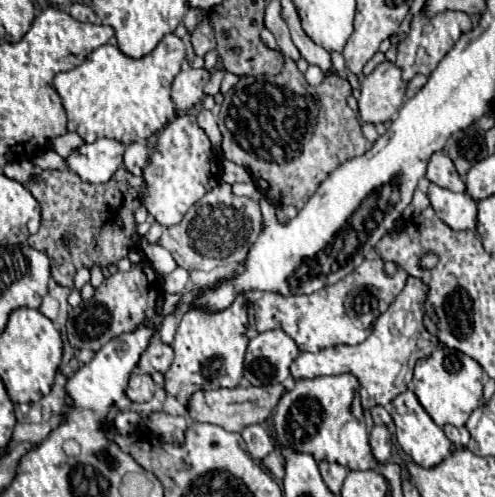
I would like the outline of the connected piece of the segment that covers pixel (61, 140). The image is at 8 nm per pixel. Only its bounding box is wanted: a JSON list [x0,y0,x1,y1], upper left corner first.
[49,133,75,157]

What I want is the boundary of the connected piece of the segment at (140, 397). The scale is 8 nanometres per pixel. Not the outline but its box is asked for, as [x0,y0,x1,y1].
[125,371,155,401]

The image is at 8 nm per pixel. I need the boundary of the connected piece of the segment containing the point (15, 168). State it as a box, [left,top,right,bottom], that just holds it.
[3,161,35,183]

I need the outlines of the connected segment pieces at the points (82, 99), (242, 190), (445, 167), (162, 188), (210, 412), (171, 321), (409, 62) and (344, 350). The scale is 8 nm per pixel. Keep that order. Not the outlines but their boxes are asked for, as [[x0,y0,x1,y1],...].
[[53,33,185,145],[233,181,263,201],[427,153,465,191],[143,115,219,227],[185,385,283,433],[161,313,179,343],[395,11,473,81],[291,275,439,409]]

